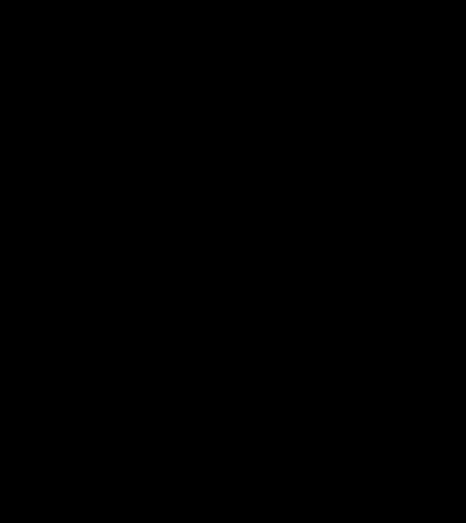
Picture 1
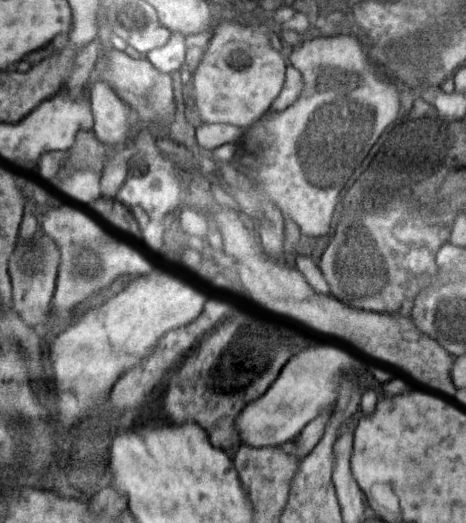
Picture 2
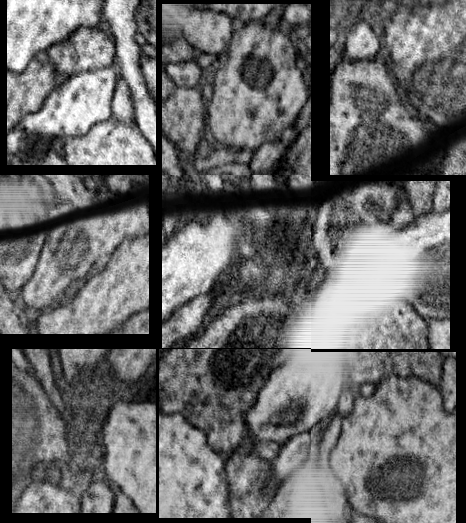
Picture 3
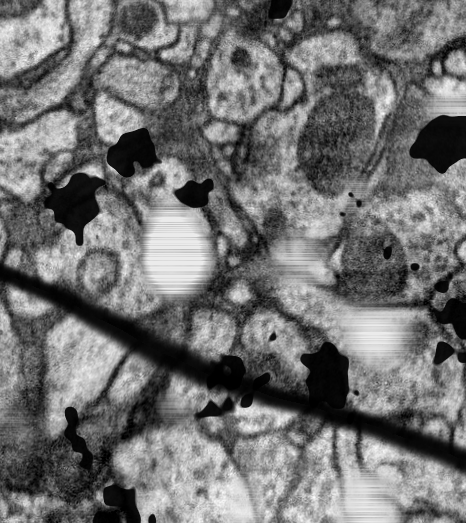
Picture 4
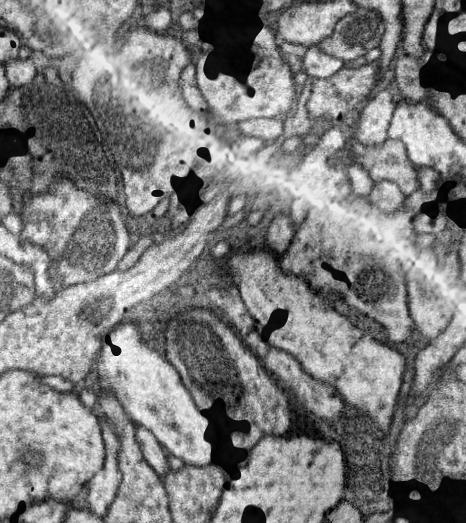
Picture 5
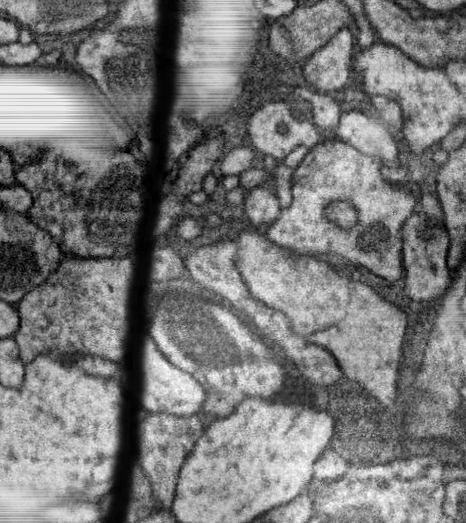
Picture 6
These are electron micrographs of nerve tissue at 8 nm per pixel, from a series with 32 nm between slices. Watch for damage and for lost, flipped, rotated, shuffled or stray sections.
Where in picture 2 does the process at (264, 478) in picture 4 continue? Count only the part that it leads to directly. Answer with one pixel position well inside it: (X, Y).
(267, 474)

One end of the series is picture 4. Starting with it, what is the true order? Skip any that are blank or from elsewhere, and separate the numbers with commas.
4, 6, 2, 5, 3

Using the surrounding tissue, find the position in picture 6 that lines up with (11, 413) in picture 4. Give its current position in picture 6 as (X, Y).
(434, 384)

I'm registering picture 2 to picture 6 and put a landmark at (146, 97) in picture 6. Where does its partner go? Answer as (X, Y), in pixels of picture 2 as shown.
(338, 145)

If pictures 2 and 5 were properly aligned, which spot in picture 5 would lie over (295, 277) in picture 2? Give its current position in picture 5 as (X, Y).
(152, 252)

